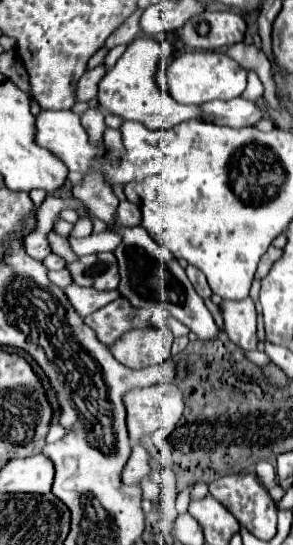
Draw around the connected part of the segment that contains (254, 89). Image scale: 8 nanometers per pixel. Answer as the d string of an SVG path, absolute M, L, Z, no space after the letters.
M248 71L248 87L246 91L242 93L244 99L250 99L250 101L256 102L258 99L262 99L262 85L256 83L258 81L258 75L254 71Z

